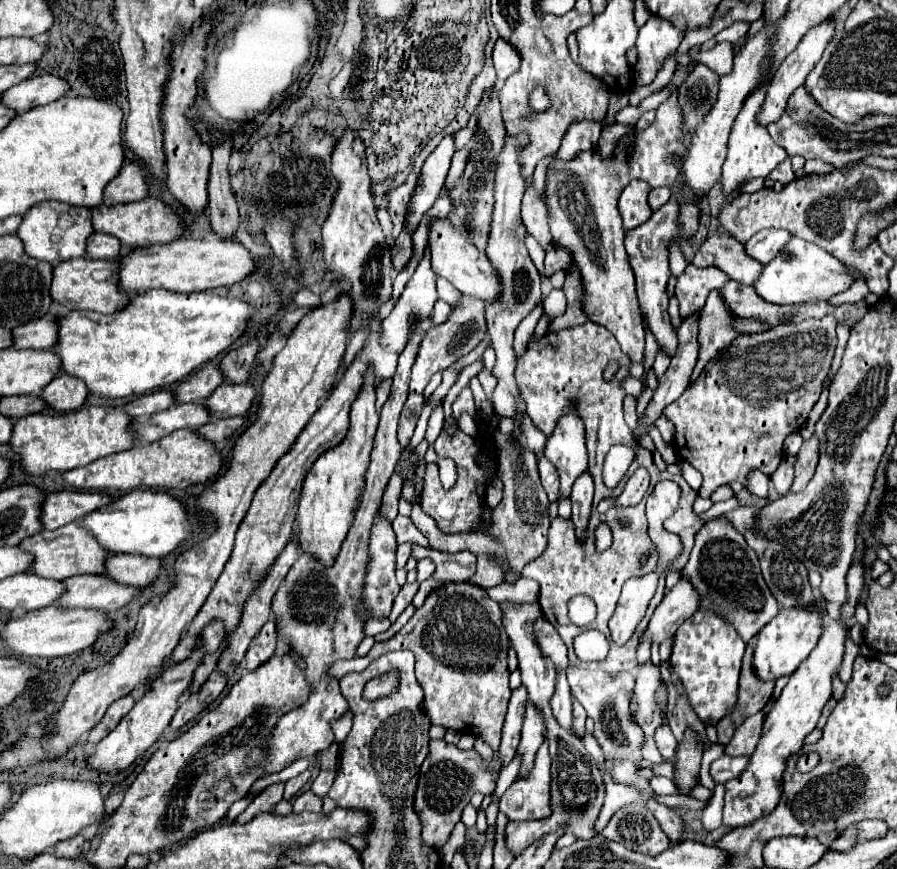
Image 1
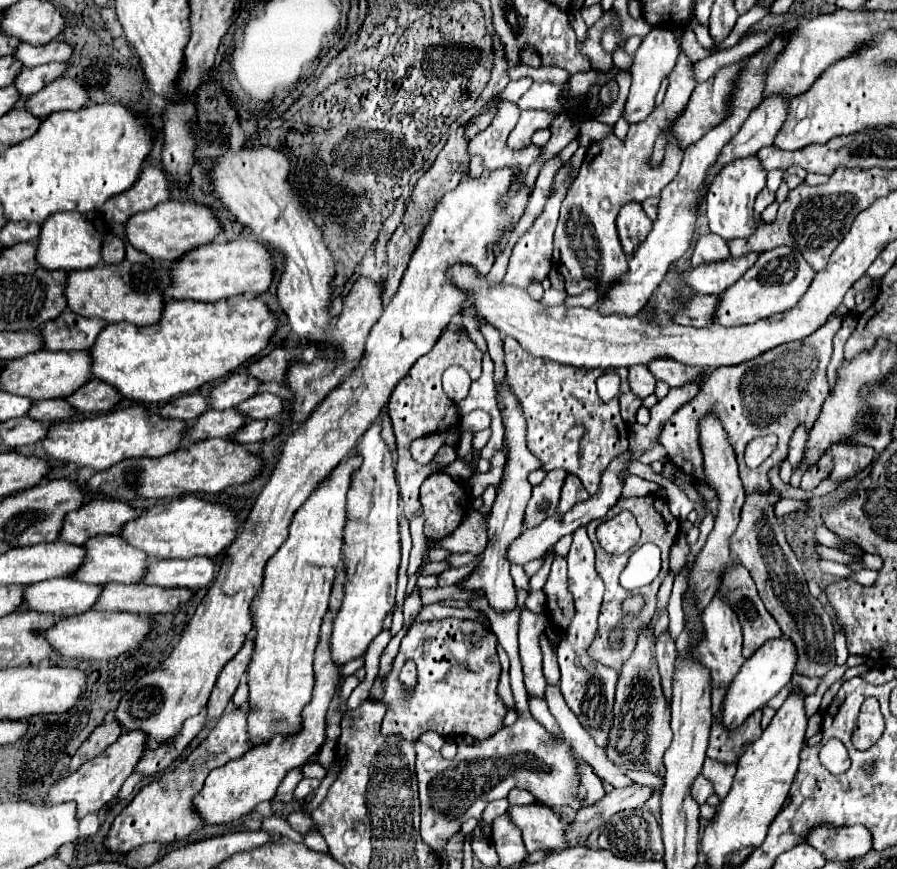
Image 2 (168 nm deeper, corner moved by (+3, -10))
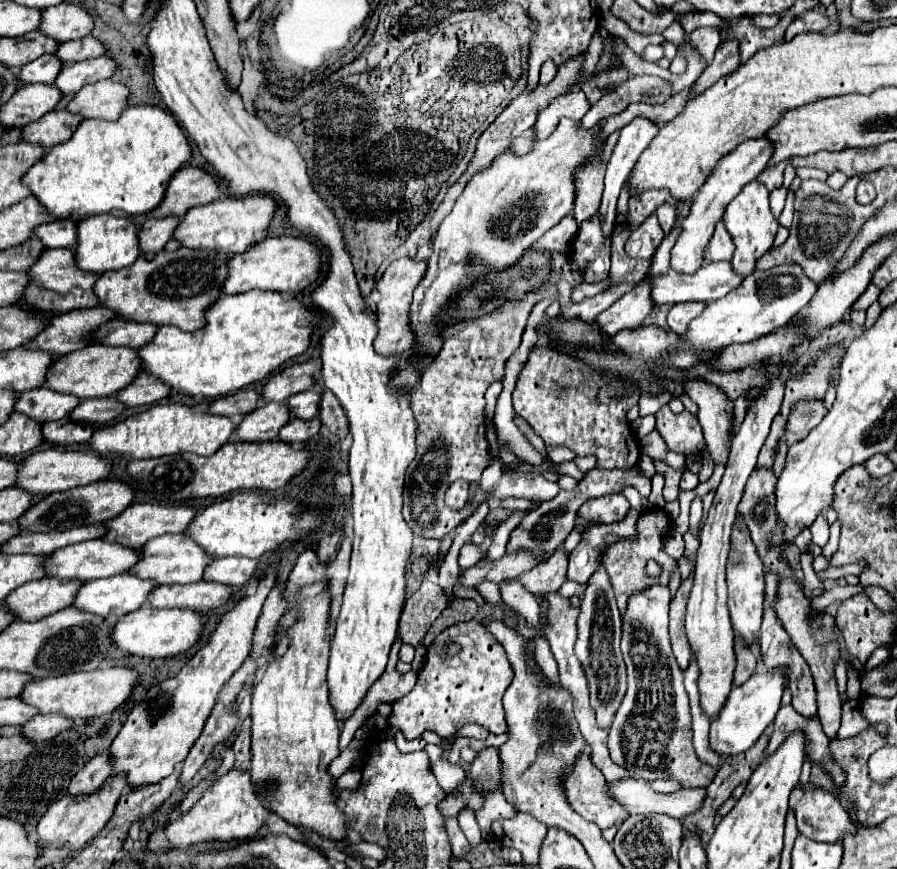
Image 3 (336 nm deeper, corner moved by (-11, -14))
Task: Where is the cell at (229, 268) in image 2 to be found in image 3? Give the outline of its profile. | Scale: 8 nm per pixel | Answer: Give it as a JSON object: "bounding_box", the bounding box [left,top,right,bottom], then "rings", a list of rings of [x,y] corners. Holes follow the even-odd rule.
{"bounding_box":[223,236,319,294],"rings":[[[277,236],[265,238],[249,246],[243,254],[227,258],[229,276],[223,282],[223,294],[243,294],[249,290],[269,290],[279,294],[295,294],[309,286],[319,272],[319,248],[303,238]]]}

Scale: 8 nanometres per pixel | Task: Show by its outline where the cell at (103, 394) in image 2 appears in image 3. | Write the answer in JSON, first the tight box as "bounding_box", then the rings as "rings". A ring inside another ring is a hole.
{"bounding_box":[115,374,169,408],"rings":[[[139,374],[129,386],[119,390],[115,398],[125,406],[125,408],[137,408],[143,404],[153,404],[161,398],[169,396],[167,386],[163,382],[155,382],[155,378],[147,378],[147,374]]]}

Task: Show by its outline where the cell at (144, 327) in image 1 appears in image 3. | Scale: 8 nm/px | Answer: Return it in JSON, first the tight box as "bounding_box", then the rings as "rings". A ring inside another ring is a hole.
{"bounding_box":[137,290,315,398],"rings":[[[259,290],[217,298],[205,310],[205,320],[207,326],[195,332],[161,326],[155,338],[137,350],[141,370],[179,394],[221,398],[267,378],[283,362],[303,354],[315,328],[313,314],[295,296]]]}

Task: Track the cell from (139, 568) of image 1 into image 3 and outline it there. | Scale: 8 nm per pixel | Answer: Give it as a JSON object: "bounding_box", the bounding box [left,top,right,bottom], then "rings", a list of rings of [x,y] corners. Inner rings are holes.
{"bounding_box":[203,558,257,586],"rings":[[[215,558],[203,572],[205,582],[219,582],[225,586],[243,586],[251,574],[257,570],[257,560],[251,558]]]}

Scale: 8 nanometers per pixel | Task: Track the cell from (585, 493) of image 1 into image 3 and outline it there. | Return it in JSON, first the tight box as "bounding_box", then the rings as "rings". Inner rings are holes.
{"bounding_box":[575,564,627,730],"rings":[[[599,564],[597,572],[589,578],[583,600],[581,600],[581,614],[577,620],[577,642],[575,642],[575,654],[585,670],[589,692],[591,692],[591,708],[595,710],[597,724],[601,730],[609,730],[615,712],[621,706],[621,700],[627,692],[627,674],[625,664],[621,656],[621,618],[617,610],[615,592],[609,580],[609,574],[603,564]]]}

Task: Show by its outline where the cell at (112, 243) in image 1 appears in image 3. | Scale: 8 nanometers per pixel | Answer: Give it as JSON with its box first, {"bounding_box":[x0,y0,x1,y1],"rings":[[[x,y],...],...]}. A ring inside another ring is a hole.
{"bounding_box":[137,216,179,254],"rings":[[[175,216],[161,218],[161,220],[147,220],[147,224],[143,224],[137,234],[141,252],[145,254],[145,252],[163,250],[163,246],[171,238],[171,230],[175,228],[175,222],[179,222],[179,218],[175,218]]]}

